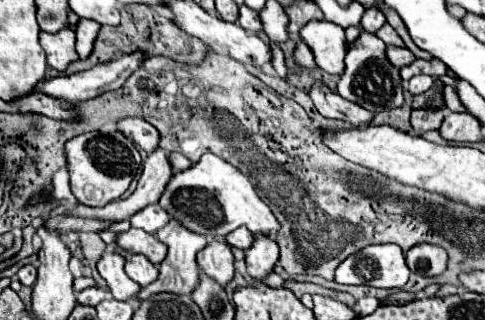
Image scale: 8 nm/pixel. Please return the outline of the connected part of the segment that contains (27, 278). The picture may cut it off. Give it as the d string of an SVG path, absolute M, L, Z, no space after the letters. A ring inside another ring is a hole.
M24 265L24 267L18 271L18 281L20 281L22 285L32 287L34 281L36 281L36 269L34 269L32 265Z

